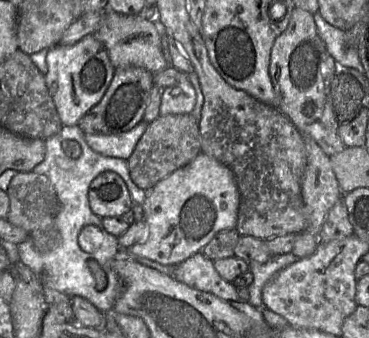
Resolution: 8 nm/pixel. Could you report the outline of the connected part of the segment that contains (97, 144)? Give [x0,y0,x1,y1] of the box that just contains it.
[85,120,148,160]

